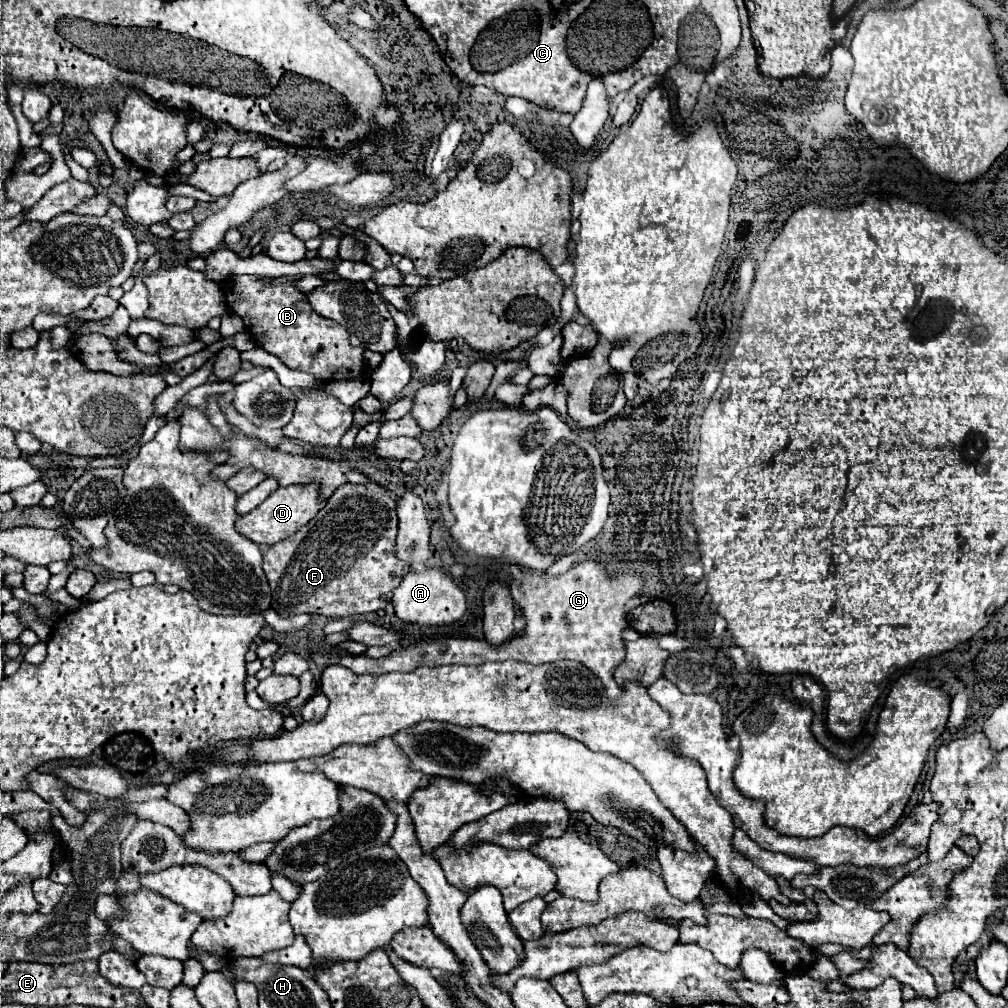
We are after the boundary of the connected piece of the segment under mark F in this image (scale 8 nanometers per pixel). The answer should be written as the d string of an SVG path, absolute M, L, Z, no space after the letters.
M346 482L306 526L266 550L262 568L272 588L272 606L280 616L322 614L326 618L350 618L386 608L392 602L392 590L404 574L404 562L396 556L396 532L396 500L386 494L384 486Z

